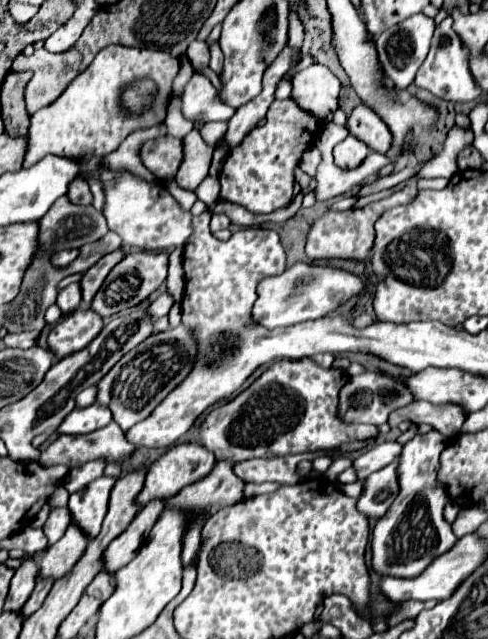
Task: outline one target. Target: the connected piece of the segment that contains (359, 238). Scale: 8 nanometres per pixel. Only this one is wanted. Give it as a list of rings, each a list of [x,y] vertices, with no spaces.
[[[404,187],[394,195],[370,203],[366,207],[354,207],[348,211],[328,211],[320,219],[316,219],[308,231],[306,239],[306,255],[308,259],[328,259],[328,257],[346,257],[346,259],[360,259],[364,261],[374,243],[374,221],[390,207],[408,203],[416,197],[416,187]]]

